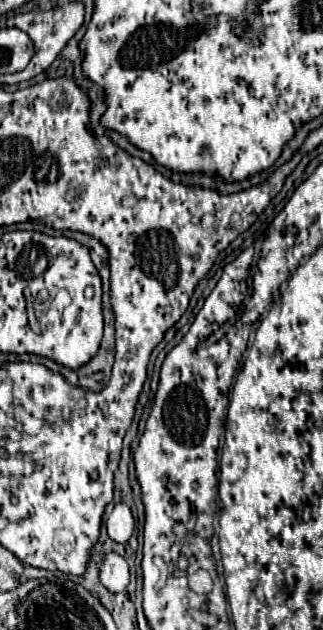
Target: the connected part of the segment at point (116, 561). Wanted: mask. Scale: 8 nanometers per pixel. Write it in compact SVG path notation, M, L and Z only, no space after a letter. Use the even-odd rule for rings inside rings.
M106 553L100 561L100 583L112 593L126 591L128 563L118 553Z

